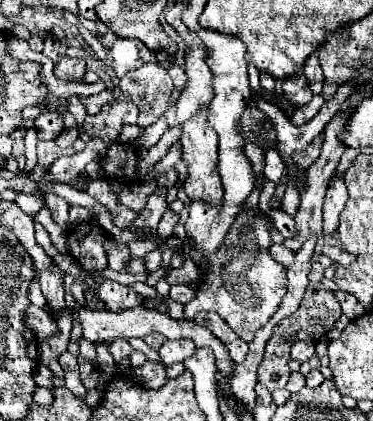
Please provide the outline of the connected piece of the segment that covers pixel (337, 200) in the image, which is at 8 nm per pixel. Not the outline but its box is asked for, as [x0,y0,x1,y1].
[324,175,348,233]

